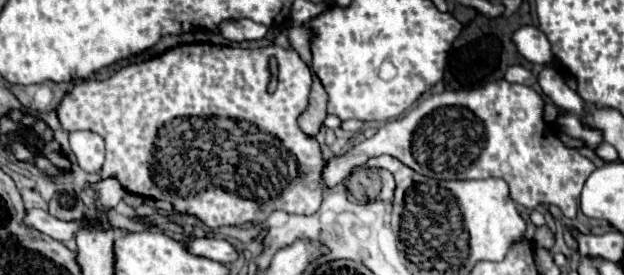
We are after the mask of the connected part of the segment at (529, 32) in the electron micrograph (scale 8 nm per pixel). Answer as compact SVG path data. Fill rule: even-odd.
M532 25L520 27L512 35L512 41L514 41L518 53L524 59L528 59L530 63L544 63L544 65L548 65L548 63L554 61L550 43L548 43L548 39L544 37L544 33L538 27L532 27Z

